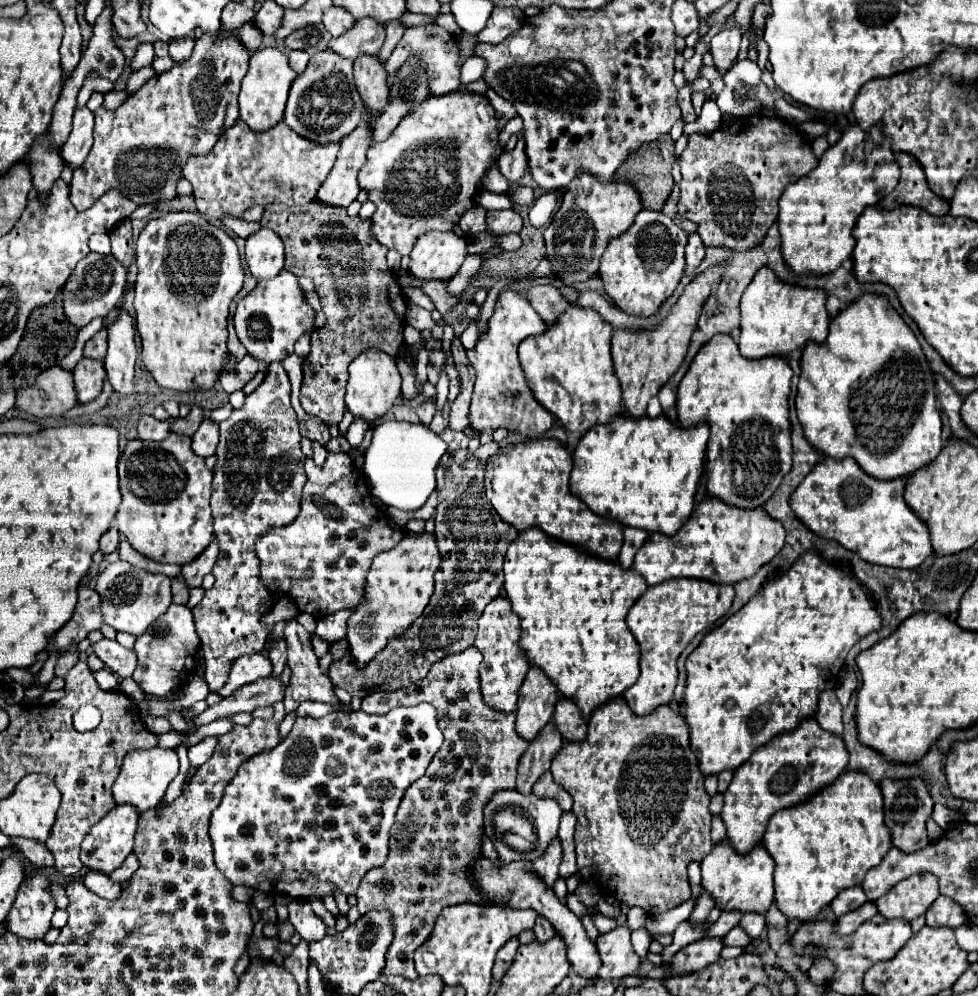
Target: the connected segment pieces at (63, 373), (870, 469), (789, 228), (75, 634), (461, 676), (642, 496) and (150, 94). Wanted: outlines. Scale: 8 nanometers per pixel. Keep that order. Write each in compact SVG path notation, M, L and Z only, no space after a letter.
M54 365L44 369L32 387L16 393L16 409L38 419L62 417L78 403L74 393L72 373Z
M864 295L860 297L852 307L842 309L832 321L830 321L830 333L828 339L824 343L808 343L808 347L804 347L802 351L802 363L800 363L800 381L798 381L798 395L796 395L796 411L798 411L798 419L800 425L804 429L804 437L806 441L818 449L822 455L828 455L832 459L846 459L852 457L860 469L864 473L868 473L874 479L904 479L910 477L914 471L928 467L930 463L936 461L936 457L940 455L944 443L942 443L942 421L940 421L940 407L934 395L934 375L930 371L930 365L912 333L912 329L902 321L902 317L896 313L896 309L888 303L886 297L880 295Z
M850 127L842 139L830 147L818 167L804 179L790 183L780 197L778 229L782 237L784 263L796 275L830 275L844 259L852 255L856 241L852 241L852 229L866 207L878 205L878 201L894 191L900 177L900 169L894 163L890 139L882 135L882 127L874 127L870 133Z
M86 585L78 587L78 605L72 619L54 635L54 643L58 649L68 649L72 643L80 643L94 629L102 627L100 613L100 595L96 589Z
M472 645L466 651L446 655L444 659L434 663L428 675L420 679L420 683L412 683L410 687L402 687L398 691L374 691L362 699L364 713L372 715L384 715L392 707L408 707L426 701L436 709L438 727L444 733L444 743L436 751L432 763L428 765L428 771L404 793L404 799L396 813L396 823L390 829L388 861L382 869L368 871L364 883L360 883L360 891L356 893L360 915L368 915L372 909L388 911L392 915L390 919L394 939L386 951L386 965L382 969L382 975L402 975L406 979L418 977L414 969L414 951L428 939L444 907L460 903L474 903L484 907L492 905L492 901L480 893L480 887L474 879L474 865L482 857L482 811L496 791L516 789L516 767L528 747L528 741L520 739L520 735L514 733L516 715L492 711L492 707L482 701L478 679L480 659L480 651L476 651L476 647Z
M618 415L612 423L592 427L574 449L574 469L570 473L570 491L582 499L590 511L600 517L618 521L624 527L644 529L648 533L674 535L692 515L694 495L698 481L704 473L704 455L708 441L708 425L698 425L694 429L672 427L664 415L656 419L640 417L632 419L628 415Z
M218 31L214 37L212 37L212 35L202 35L202 37L196 41L194 53L192 53L192 57L190 57L188 61L184 61L184 63L180 63L180 65L174 65L170 71L166 71L166 73L162 73L162 75L156 75L156 83L154 83L154 77L148 79L136 93L132 93L132 95L124 101L124 105L122 105L120 109L116 109L116 111L106 111L104 107L96 109L96 111L94 111L94 145L92 145L88 157L86 157L84 165L74 171L72 187L70 187L70 201L72 201L72 205L74 205L78 211L86 211L86 209L90 209L90 207L92 207L106 191L110 191L110 189L120 191L120 193L122 193L124 197L128 197L130 201L138 201L138 205L158 205L158 207L160 207L162 203L172 201L174 197L178 197L176 183L178 183L178 179L182 177L182 167L186 165L188 157L192 157L192 155L206 155L208 151L212 151L212 147L216 145L216 141L220 139L220 135L222 135L228 127L232 127L232 125L236 123L236 119L238 119L238 93L240 93L240 83L242 83L242 79L244 79L244 75L246 75L246 69L248 69L248 59L250 59L250 53L242 47L242 43L240 43L234 35L232 35L232 39L220 39L220 31Z

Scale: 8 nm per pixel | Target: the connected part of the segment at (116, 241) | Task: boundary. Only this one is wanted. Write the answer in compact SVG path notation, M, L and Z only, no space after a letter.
M130 219L122 221L120 225L116 225L116 231L112 231L110 239L112 239L112 255L114 255L126 269L130 269L130 265L132 265L132 261L134 261L134 239L132 239Z

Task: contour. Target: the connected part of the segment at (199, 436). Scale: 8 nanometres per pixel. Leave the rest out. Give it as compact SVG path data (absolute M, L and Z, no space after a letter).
M210 419L202 421L202 425L192 437L192 451L198 457L210 457L216 451L216 443L218 443L218 425L214 425Z

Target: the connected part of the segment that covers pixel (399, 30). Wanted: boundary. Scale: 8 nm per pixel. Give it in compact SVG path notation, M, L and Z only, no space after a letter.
M396 21L396 23L388 23L388 29L386 29L386 41L384 41L384 45L380 47L380 51L378 51L378 59L380 59L382 63L388 61L390 53L394 51L396 43L400 41L402 33L404 33L404 27L400 25L400 21Z

